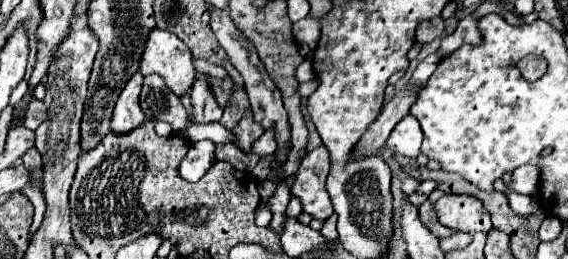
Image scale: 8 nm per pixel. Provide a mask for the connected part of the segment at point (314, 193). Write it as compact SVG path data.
M319 146L301 160L301 166L295 174L295 182L291 186L291 194L301 200L303 212L319 220L325 220L333 214L333 204L325 190L327 172L329 152L325 146Z

